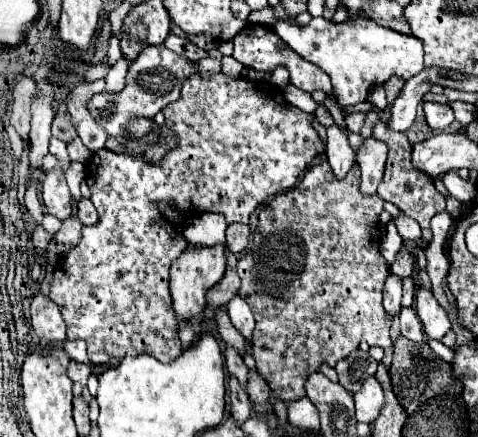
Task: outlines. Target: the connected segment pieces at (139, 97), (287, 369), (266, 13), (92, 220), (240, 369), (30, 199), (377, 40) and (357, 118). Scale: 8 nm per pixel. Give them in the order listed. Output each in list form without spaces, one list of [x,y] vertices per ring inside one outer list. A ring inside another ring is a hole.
[[[146,46],[138,60],[128,70],[128,84],[120,94],[106,94],[100,92],[90,100],[90,114],[92,118],[110,134],[110,136],[122,136],[128,122],[136,116],[154,118],[166,104],[178,100],[182,82],[196,74],[196,64],[192,64],[188,58],[178,56],[176,52],[168,50],[166,46]]]
[[[328,162],[310,168],[294,188],[274,196],[274,200],[260,210],[260,228],[256,228],[252,246],[248,246],[238,260],[238,276],[242,280],[238,296],[248,302],[256,320],[250,346],[256,370],[282,402],[288,404],[300,400],[304,396],[304,382],[312,372],[322,364],[334,368],[336,362],[356,350],[362,340],[370,346],[392,346],[392,322],[386,318],[382,306],[382,288],[388,276],[388,266],[378,252],[378,216],[382,210],[382,198],[362,196],[358,164],[354,164],[344,180],[336,180]]]
[[[270,6],[264,8],[264,10],[260,10],[260,12],[252,12],[248,18],[250,18],[254,24],[270,24],[270,22],[276,22]]]
[[[82,198],[82,200],[78,202],[78,216],[80,216],[82,224],[96,224],[96,222],[98,222],[96,208],[94,208],[94,204],[92,204],[90,200],[86,200],[86,198]]]
[[[226,348],[226,368],[230,372],[230,376],[238,378],[240,386],[246,388],[248,382],[248,368],[244,364],[244,360],[238,356],[238,352],[234,348]]]
[[[40,168],[40,170],[34,170],[32,184],[30,184],[30,188],[26,190],[26,206],[28,206],[28,212],[30,212],[30,216],[34,218],[36,224],[40,224],[42,218],[44,218],[42,204],[40,204],[40,200],[36,198],[36,182],[38,182],[38,176],[40,176],[40,174],[42,174],[42,168]]]
[[[312,18],[310,24],[302,28],[298,28],[294,22],[276,22],[270,24],[270,30],[276,32],[296,54],[308,62],[314,62],[330,76],[342,106],[364,102],[372,86],[384,84],[392,76],[408,80],[424,68],[424,50],[418,38],[398,34],[366,18],[356,18],[342,24]]]
[[[364,112],[348,114],[348,116],[346,116],[346,128],[348,128],[350,132],[360,134],[360,128],[362,128],[362,124],[364,124],[364,118],[366,118],[366,114],[364,114]]]

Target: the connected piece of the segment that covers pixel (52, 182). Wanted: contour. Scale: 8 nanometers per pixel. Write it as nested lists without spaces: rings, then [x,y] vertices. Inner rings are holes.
[[[52,168],[46,174],[44,180],[44,190],[42,190],[42,200],[46,206],[46,212],[66,220],[72,214],[72,198],[70,198],[70,190],[64,178],[64,172],[60,168]]]

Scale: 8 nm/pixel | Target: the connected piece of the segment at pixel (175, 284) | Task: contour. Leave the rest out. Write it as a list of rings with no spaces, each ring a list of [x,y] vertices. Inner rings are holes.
[[[188,246],[184,254],[180,254],[170,268],[170,292],[174,300],[174,310],[178,320],[190,320],[204,312],[206,292],[224,276],[226,272],[226,254],[224,246]]]

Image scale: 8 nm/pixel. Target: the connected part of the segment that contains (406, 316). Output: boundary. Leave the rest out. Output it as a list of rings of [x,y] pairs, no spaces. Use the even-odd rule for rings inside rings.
[[[402,308],[400,310],[400,332],[402,332],[404,338],[408,338],[412,342],[422,342],[424,340],[422,322],[416,316],[414,308]]]

